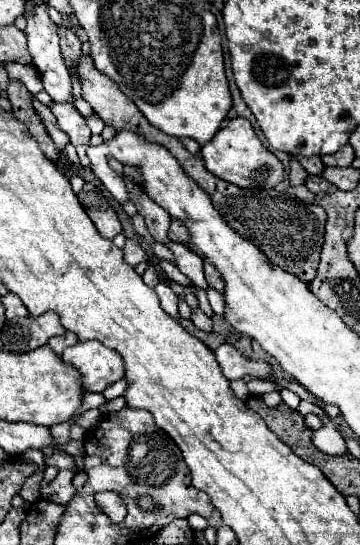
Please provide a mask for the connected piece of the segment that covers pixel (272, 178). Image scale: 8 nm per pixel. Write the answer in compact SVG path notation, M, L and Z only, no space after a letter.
M244 117L224 121L220 131L208 143L202 145L200 153L204 157L206 169L212 175L216 175L216 177L220 177L220 179L224 179L232 185L238 185L238 187L244 187L244 189L256 189L256 187L272 189L272 187L276 187L278 183L284 181L282 163L278 161L278 157L274 153L270 153L264 147L264 143L254 133L250 121L244 119Z

